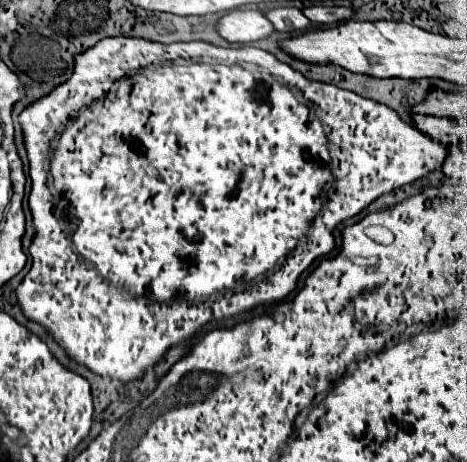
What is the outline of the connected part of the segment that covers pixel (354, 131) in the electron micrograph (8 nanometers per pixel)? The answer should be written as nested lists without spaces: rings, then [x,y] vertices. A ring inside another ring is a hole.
[[[106,38],[102,40],[100,44],[96,44],[96,48],[90,48],[88,52],[84,54],[78,54],[76,56],[76,64],[74,64],[74,74],[72,78],[62,84],[60,88],[56,88],[56,92],[44,96],[40,102],[34,102],[32,106],[28,106],[22,114],[20,114],[20,126],[22,126],[22,132],[24,132],[24,144],[26,144],[26,152],[28,152],[28,158],[30,158],[30,178],[32,178],[32,192],[30,192],[30,198],[28,198],[28,204],[30,204],[30,212],[32,212],[32,220],[34,220],[34,228],[36,228],[36,236],[34,236],[34,242],[30,246],[30,254],[32,254],[32,268],[30,272],[26,274],[26,278],[22,280],[22,284],[18,286],[16,294],[18,294],[18,302],[22,306],[22,312],[42,324],[44,328],[50,330],[50,334],[54,336],[54,340],[74,358],[78,360],[80,364],[88,366],[92,372],[100,374],[100,376],[110,376],[110,378],[116,378],[120,382],[130,382],[138,376],[142,376],[150,366],[158,364],[166,350],[172,346],[172,344],[178,344],[180,340],[188,340],[192,334],[196,334],[198,328],[202,328],[206,322],[210,320],[218,320],[218,318],[226,318],[226,316],[236,316],[240,312],[248,312],[264,302],[280,302],[284,300],[294,288],[296,288],[296,280],[298,276],[320,256],[328,254],[332,248],[334,248],[334,238],[332,238],[332,230],[336,228],[338,222],[346,220],[346,218],[352,218],[354,214],[362,212],[370,202],[374,202],[378,196],[398,188],[398,186],[404,186],[404,184],[410,184],[414,182],[416,178],[422,178],[426,176],[430,170],[438,170],[440,166],[440,160],[444,160],[444,156],[448,154],[446,152],[446,146],[430,140],[428,136],[424,136],[422,132],[418,132],[416,128],[412,128],[410,124],[406,124],[392,108],[384,106],[384,104],[376,104],[374,100],[368,100],[368,98],[362,98],[362,96],[356,96],[354,92],[348,92],[348,90],[340,90],[340,88],[334,88],[332,84],[322,84],[322,82],[308,82],[304,76],[300,76],[300,72],[294,70],[290,65],[278,62],[272,54],[268,52],[262,52],[258,48],[240,48],[240,50],[234,50],[234,48],[216,48],[216,46],[210,46],[210,44],[204,44],[204,42],[190,42],[190,44],[154,44],[154,42],[144,42],[144,40],[136,40],[136,38]],[[266,76],[276,76],[276,80],[280,82],[280,86],[274,86],[274,84],[268,84],[266,82]],[[336,162],[338,162],[338,196],[336,196]]]

